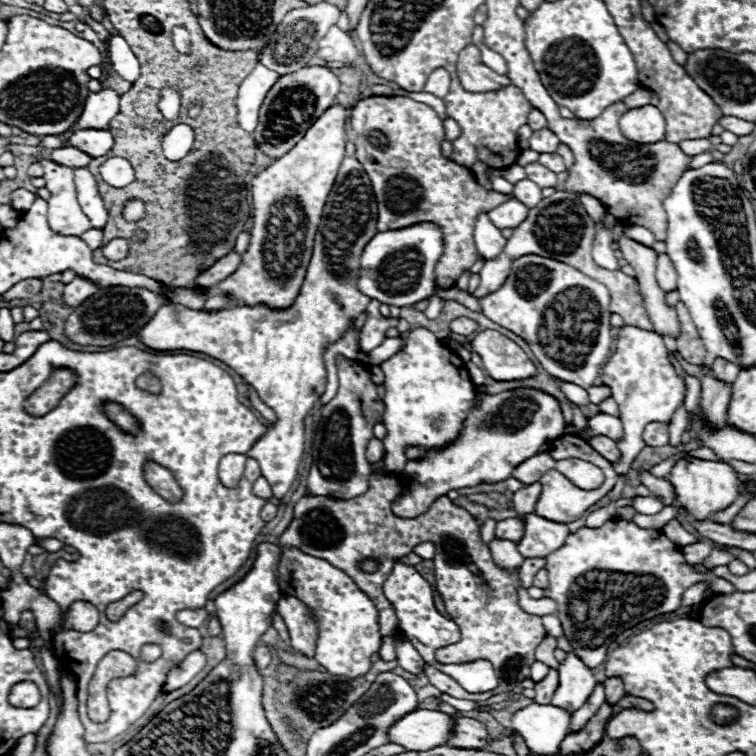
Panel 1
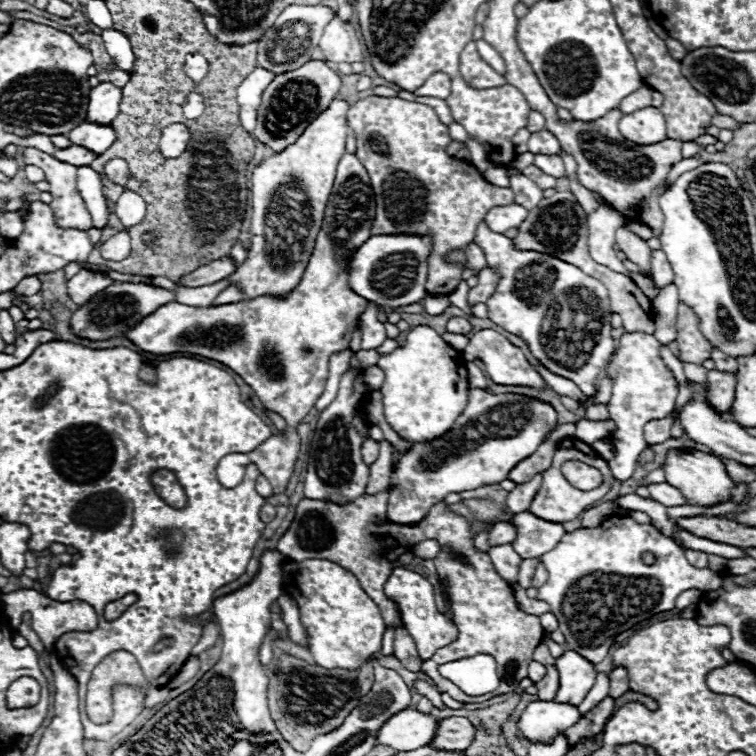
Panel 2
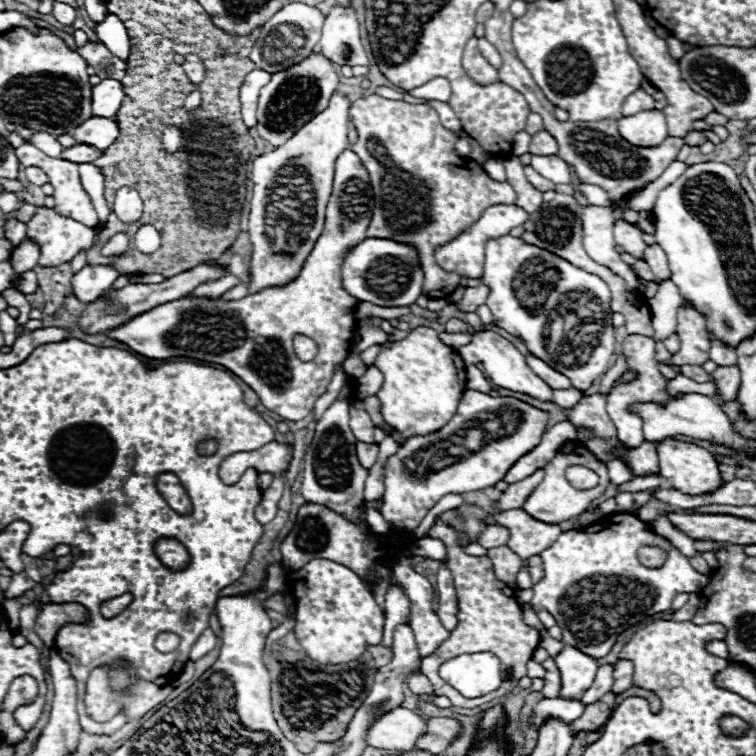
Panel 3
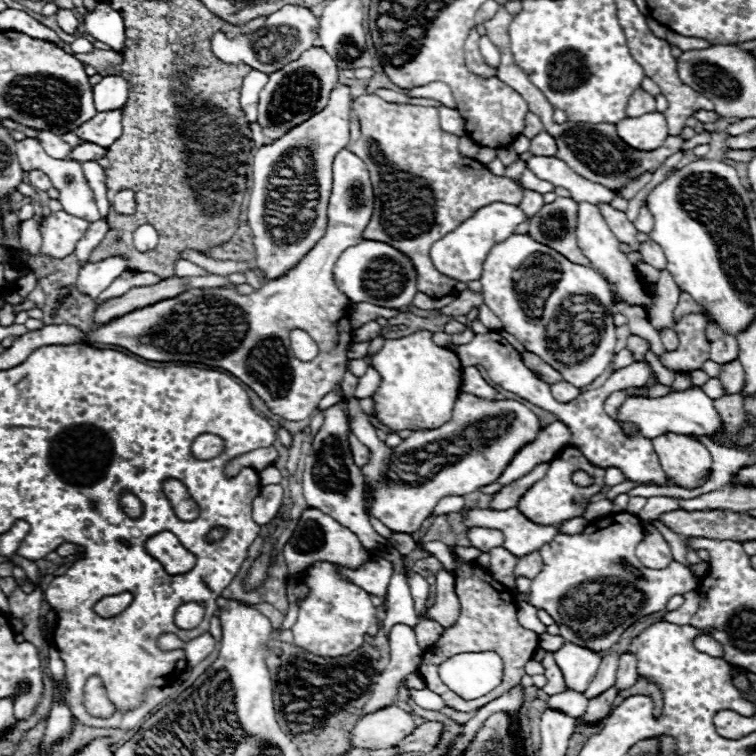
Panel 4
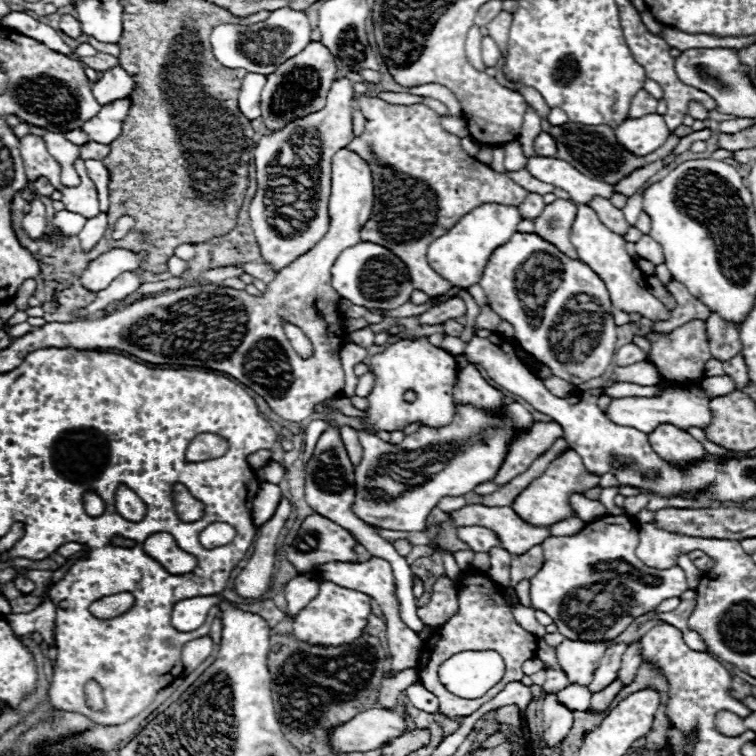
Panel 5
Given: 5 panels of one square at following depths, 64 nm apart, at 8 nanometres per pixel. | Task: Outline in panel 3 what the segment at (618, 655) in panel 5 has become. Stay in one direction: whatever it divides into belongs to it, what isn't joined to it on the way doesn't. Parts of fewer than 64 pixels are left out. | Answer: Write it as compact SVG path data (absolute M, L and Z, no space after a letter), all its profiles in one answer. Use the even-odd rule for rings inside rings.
M604 664L604 666L598 668L598 674L596 674L596 678L594 678L594 684L592 684L592 686L586 690L586 694L582 696L582 702L584 702L584 704L592 704L592 702L600 700L606 692L610 692L610 688L612 688L612 684L614 684L612 672L614 672L614 666L612 666L612 664Z

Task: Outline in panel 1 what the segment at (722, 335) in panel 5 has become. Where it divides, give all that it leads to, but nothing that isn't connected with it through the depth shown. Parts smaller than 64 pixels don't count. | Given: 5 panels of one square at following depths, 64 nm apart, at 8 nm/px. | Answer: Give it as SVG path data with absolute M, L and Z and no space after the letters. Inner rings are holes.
M718 358L718 360L714 360L714 364L712 364L712 368L710 368L720 380L724 380L724 382L734 382L736 380L736 376L738 376L738 366L736 364L730 364L728 360L722 360L722 358Z

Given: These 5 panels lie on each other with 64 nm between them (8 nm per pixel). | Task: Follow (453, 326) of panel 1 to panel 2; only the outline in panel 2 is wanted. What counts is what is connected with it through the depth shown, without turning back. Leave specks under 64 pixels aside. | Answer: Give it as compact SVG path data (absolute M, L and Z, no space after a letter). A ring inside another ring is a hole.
M450 318L446 330L452 332L452 334L470 334L472 326L470 326L470 322L466 318Z

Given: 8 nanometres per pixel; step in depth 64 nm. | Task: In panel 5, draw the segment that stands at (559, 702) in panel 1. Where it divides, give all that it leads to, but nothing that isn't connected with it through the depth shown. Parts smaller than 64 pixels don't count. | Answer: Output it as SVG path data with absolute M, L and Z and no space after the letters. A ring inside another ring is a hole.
M564 640L558 648L558 662L560 668L566 672L570 682L590 684L594 670L598 668L608 642L602 644L586 644L582 640Z

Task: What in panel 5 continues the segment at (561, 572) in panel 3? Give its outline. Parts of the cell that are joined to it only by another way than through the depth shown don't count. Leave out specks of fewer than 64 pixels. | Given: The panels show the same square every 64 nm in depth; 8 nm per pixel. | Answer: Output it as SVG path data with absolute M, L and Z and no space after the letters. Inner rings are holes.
M602 516L602 518L598 518L596 522L586 524L580 532L576 532L576 534L572 534L572 536L560 536L560 538L544 540L544 542L542 542L542 548L544 548L544 566L542 566L542 570L540 570L534 578L530 578L530 598L532 598L532 606L534 606L536 610L546 612L546 614L554 620L554 624L558 626L558 632L564 634L564 636L570 638L570 640L614 640L628 624L634 622L634 618L638 618L638 616L642 616L642 614L648 614L652 608L656 608L662 600L666 600L666 598L670 598L670 596L678 596L678 598L680 598L680 596L688 590L686 576L684 576L684 570L682 570L680 566L672 566L670 570L648 568L646 564L642 564L642 562L636 558L636 554L634 554L636 546L638 546L638 528L636 528L634 520L628 518L628 516ZM598 562L604 562L604 564L608 564L608 566L612 566L612 568L608 568L608 570L594 570L594 566L596 566Z

